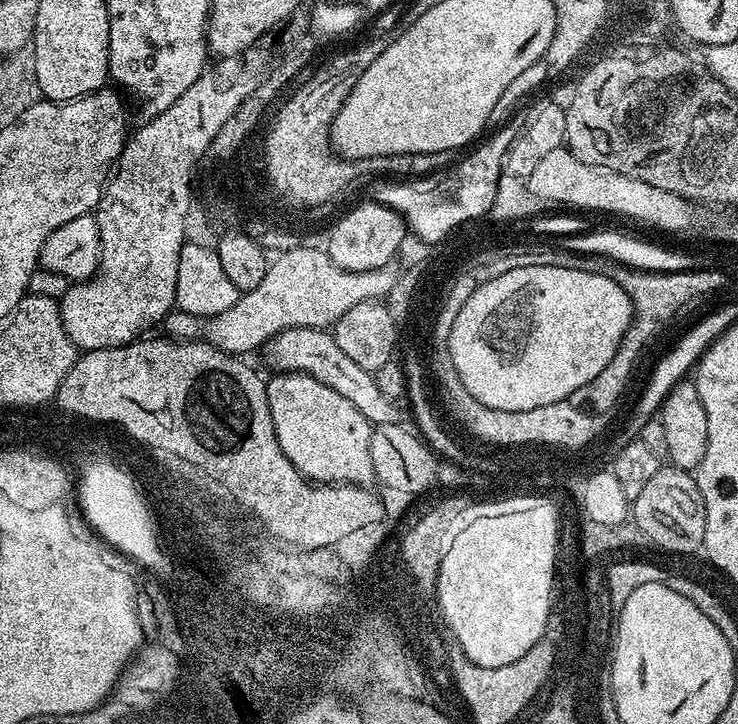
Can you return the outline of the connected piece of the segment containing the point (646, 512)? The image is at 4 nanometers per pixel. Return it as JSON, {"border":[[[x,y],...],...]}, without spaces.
{"border":[[[662,466],[650,483],[630,502],[630,520],[649,544],[657,544],[664,552],[697,552],[706,538],[706,506],[698,490],[695,475],[689,469]]]}

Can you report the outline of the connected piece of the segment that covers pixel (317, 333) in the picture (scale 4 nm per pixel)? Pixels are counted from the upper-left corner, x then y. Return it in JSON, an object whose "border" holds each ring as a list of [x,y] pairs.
{"border":[[[287,328],[272,337],[262,348],[264,360],[273,373],[304,372],[307,376],[318,378],[332,390],[338,390],[342,398],[347,398],[358,406],[358,410],[375,426],[382,423],[397,423],[401,419],[396,409],[397,401],[382,394],[375,375],[358,366],[349,355],[344,354],[331,331],[322,328]]]}

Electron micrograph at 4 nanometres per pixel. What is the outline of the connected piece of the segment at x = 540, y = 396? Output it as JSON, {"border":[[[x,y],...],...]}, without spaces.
{"border":[[[522,266],[518,270],[506,270],[506,274],[498,274],[498,278],[490,278],[485,284],[480,284],[466,298],[466,306],[458,310],[458,318],[454,318],[454,330],[450,330],[448,339],[448,357],[452,360],[454,370],[458,370],[458,378],[462,378],[462,386],[482,406],[490,406],[494,410],[524,411],[535,410],[540,406],[548,406],[559,400],[567,400],[580,386],[586,386],[592,379],[606,370],[607,364],[614,358],[623,336],[632,322],[632,304],[626,290],[608,276],[594,274],[586,270],[570,270],[566,266]]]}

